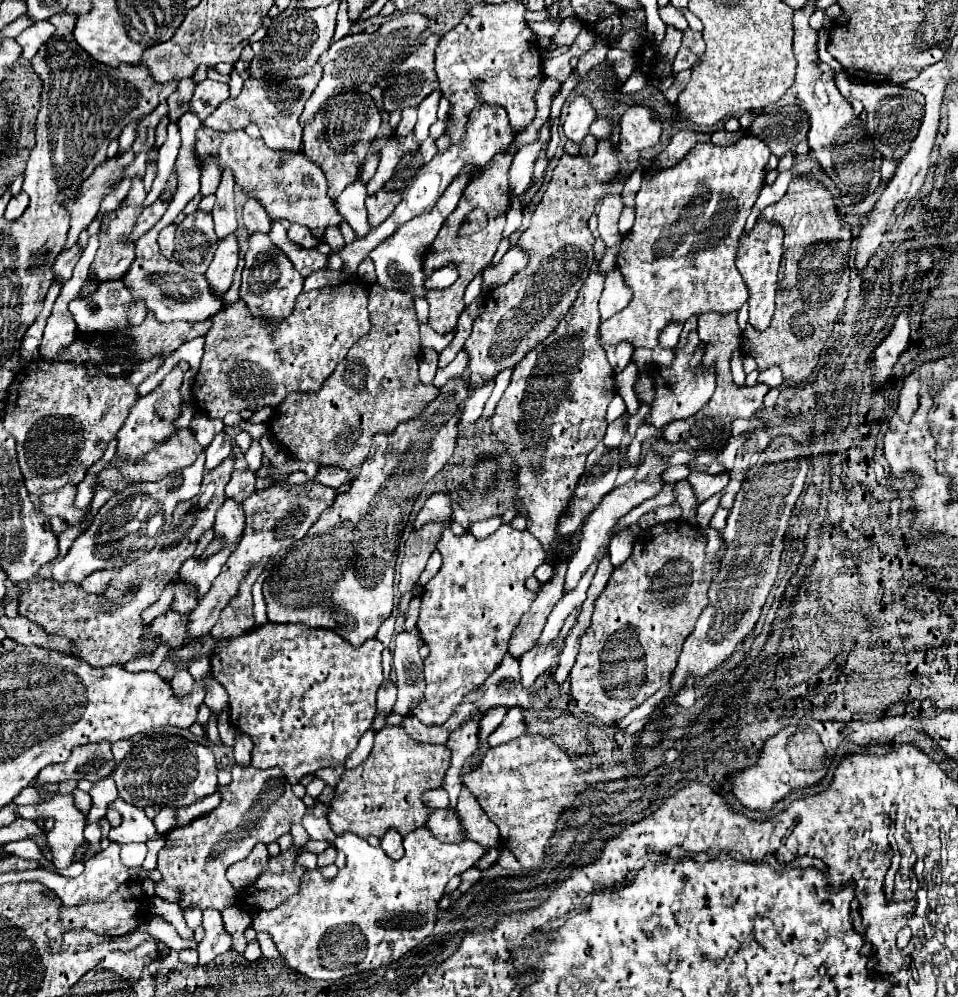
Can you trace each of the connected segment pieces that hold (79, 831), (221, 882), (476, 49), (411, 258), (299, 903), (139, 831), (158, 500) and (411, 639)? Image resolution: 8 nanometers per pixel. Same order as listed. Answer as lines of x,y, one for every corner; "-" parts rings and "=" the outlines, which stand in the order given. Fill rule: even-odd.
55,795
55,799
41,803
39,807
51,807
47,815
55,819
52,830
46,833
50,851
53,851
53,863
55,867
69,867
73,861
75,851
81,847
84,841
83,831
85,829
85,816
73,801
73,795
=
231,767
233,783
219,787
223,797
221,805
191,821
189,825
175,827
165,835
165,847
159,851
157,869
163,873
163,885
183,891
179,903
181,909
197,903
199,909
223,911
235,905
237,891
225,879
229,865
245,859
255,843
271,843
289,833
291,825
301,823
307,813
305,803
293,795
289,781
281,769
255,769
255,767
=
517,1
473,7
457,27
441,37
435,51
435,71
443,95
453,105
453,119
447,127
451,143
463,137
467,117
477,103
503,105
515,131
523,131
533,121
533,91
543,79
543,63
535,33
525,21
525,11
527,7
=
465,165
465,169
461,173
457,173
455,181
445,189
445,193
439,197
437,205
431,209
431,211
425,211
421,213
419,217
407,221
403,227
399,227
399,231
389,237
387,241
383,241
381,245
377,245
369,257
373,259
375,263
375,269
377,269
377,283
383,285
383,287
389,287
389,289
403,289
407,293
413,293
413,297
427,297
427,289
445,289
449,285
455,283
458,278
458,271
455,264
451,263
442,268
442,283
437,281
433,285
425,283
425,277
423,277
423,259
419,257
419,249
421,247
429,247
431,241
435,241
441,225
447,221
447,217
457,209
459,201
461,201
461,195
463,195
463,189
467,187
467,183
471,181
471,175
477,167
475,165
=
427,827
415,829
405,837
405,857
399,861
389,859
381,847
369,847
365,839
353,833
343,833
333,841
339,851
345,853
347,865
339,869
335,879
325,879
321,873
305,873
303,885
297,895
281,903
277,909
263,911
253,917
253,929
271,935
277,951
285,959
287,967
309,979
341,979
353,973
371,973
379,967
387,967
415,949
425,937
433,933
437,923
437,905
445,895
445,885
451,877
461,875
473,867
487,849
479,843
465,839
461,843
435,841
=
123,799
113,801
111,807
121,813
123,821
119,827
115,827
107,833
109,841
115,841
115,843
147,843
149,839
159,837
153,821
143,813
143,809
129,805
=
205,451
199,453
193,465
179,469
165,479
157,483
137,483
129,485
125,491
113,495
97,513
93,523
85,533
81,533
69,553
53,565
53,581
67,583
73,581
75,585
81,585
81,581
101,569
119,569
127,561
135,561
143,557
143,553
151,551
157,545
159,535
163,533
163,527
171,525
171,515
177,503
193,499
201,489
203,479
203,465
205,465
-
149,519
165,519
161,523
161,531
153,537
147,535
147,521
=
417,629
401,631
395,637
395,651
393,651
393,669
397,673
397,703
395,713
405,715
413,699
421,697
425,691
423,679
423,659
417,649
423,645
423,639

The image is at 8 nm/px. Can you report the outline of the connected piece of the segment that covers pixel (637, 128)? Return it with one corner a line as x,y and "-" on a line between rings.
633,105
621,117
617,149
625,155
633,151
643,151
647,147
657,145
659,135
661,135
661,121
653,117
653,109

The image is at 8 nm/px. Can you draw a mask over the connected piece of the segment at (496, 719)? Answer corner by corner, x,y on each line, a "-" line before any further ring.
495,707
491,711
487,711
483,717
481,717
481,733
479,733
479,739
481,739
481,747
487,745
487,737
497,729
497,725
503,721
507,709
505,707

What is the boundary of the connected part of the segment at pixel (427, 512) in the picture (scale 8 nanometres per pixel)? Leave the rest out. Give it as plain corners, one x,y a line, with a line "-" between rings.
441,493
431,495
425,501
425,505
419,511
419,515
417,515
415,529
425,525
427,521
441,521
443,523
443,521
447,521
451,517
451,513
453,513
453,501
451,501
449,495
441,495

